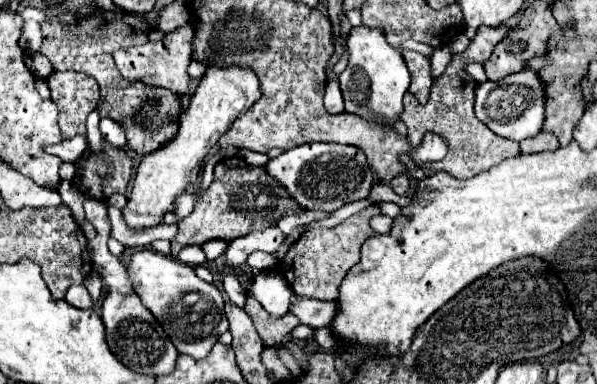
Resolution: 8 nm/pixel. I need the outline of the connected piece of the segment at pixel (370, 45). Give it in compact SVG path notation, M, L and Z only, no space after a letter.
M356 26L350 30L348 42L348 66L340 74L340 90L344 96L346 112L358 114L366 120L380 120L386 124L392 124L400 118L402 98L410 86L410 72L406 68L406 62L400 54L400 50L394 50L380 28L368 28L368 26Z

